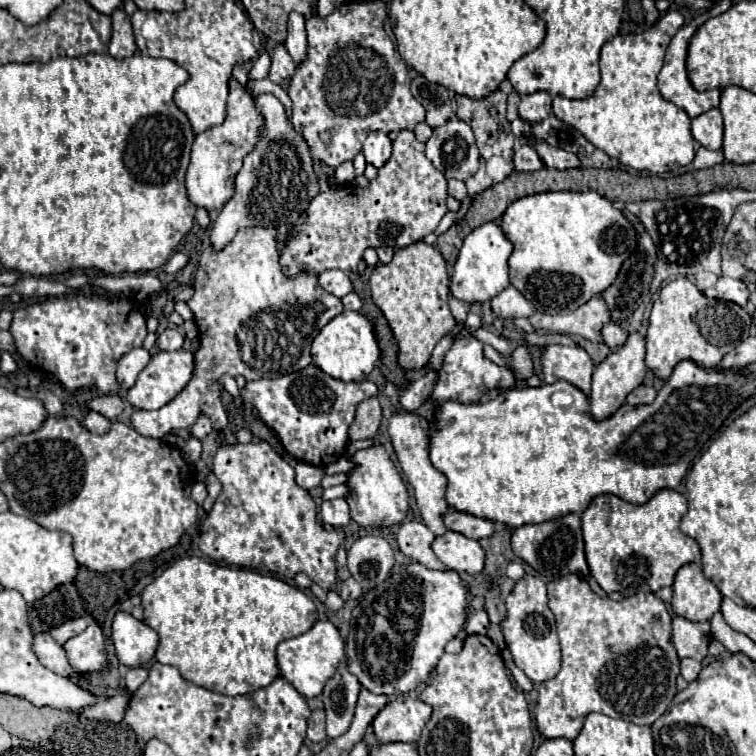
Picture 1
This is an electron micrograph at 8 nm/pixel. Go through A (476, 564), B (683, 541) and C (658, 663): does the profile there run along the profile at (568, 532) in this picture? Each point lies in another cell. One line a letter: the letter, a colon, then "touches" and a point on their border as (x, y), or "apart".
A: apart
B: touches (583, 545)
C: touches (567, 573)

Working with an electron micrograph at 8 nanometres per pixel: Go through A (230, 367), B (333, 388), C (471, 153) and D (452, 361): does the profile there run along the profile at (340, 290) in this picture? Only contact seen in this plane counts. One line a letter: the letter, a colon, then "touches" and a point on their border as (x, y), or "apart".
A: touches (325, 289)
B: apart
C: apart
D: apart

